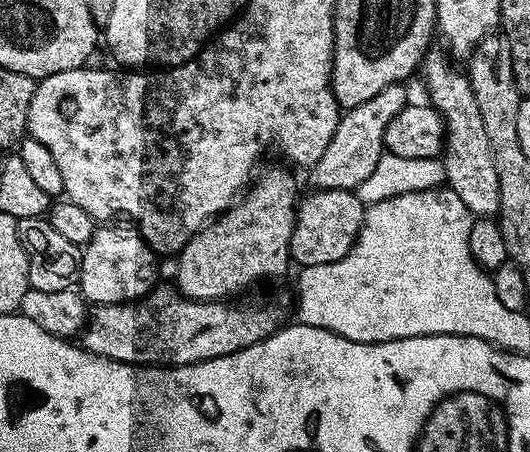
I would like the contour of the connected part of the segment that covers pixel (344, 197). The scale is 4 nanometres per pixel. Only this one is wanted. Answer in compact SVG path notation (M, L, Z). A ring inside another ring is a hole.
M320 190L304 193L298 199L295 227L291 237L291 256L300 267L333 264L351 251L363 227L365 204L358 193L349 190Z

